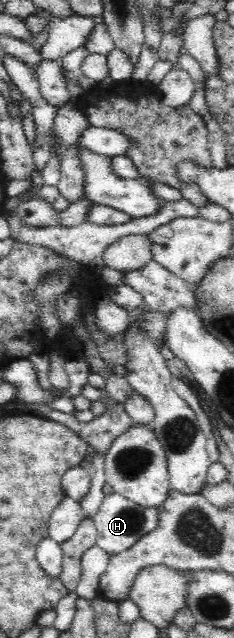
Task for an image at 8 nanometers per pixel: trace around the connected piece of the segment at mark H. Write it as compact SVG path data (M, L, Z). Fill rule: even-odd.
M111 492L103 499L100 511L93 521L96 525L96 544L110 556L114 556L127 551L144 535L151 533L159 523L159 513L157 508L142 507L118 493Z

